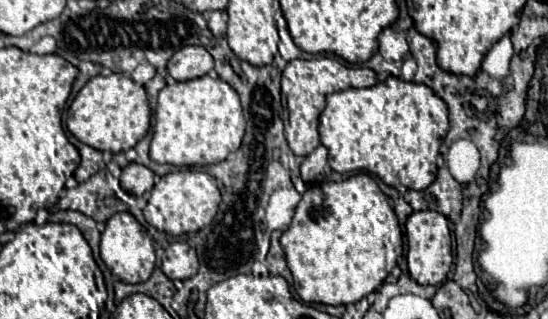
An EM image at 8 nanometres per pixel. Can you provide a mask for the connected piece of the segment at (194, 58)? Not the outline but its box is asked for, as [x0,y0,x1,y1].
[168,46,214,82]

